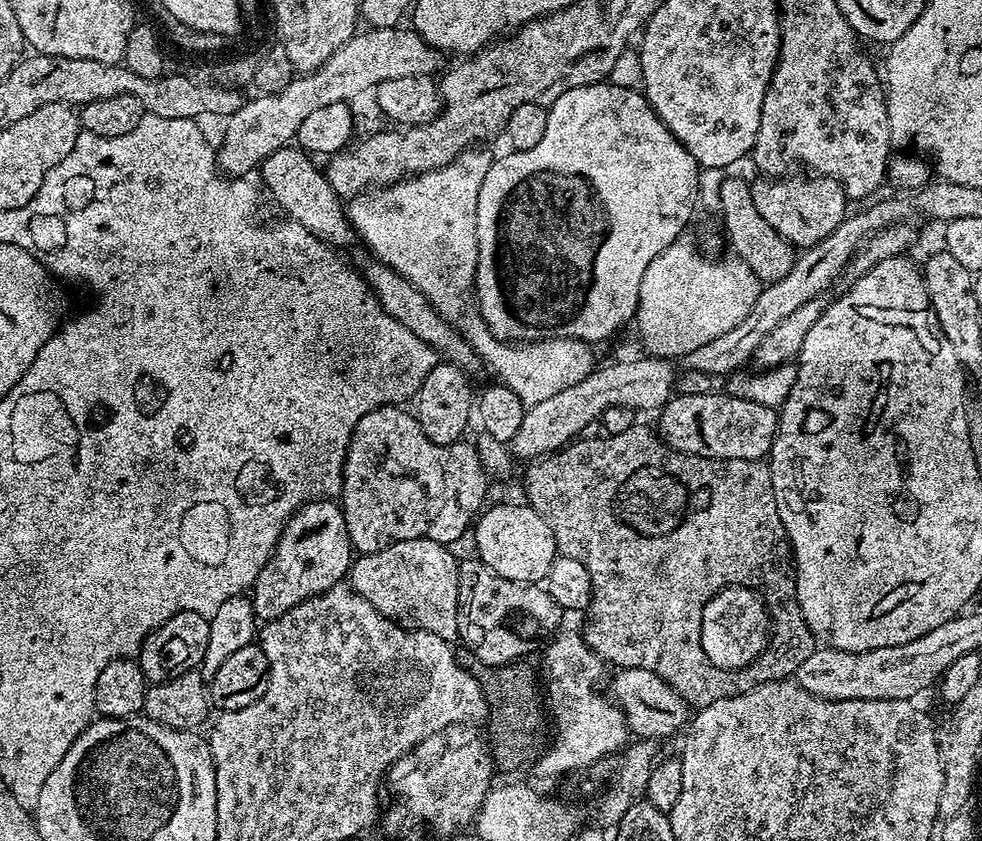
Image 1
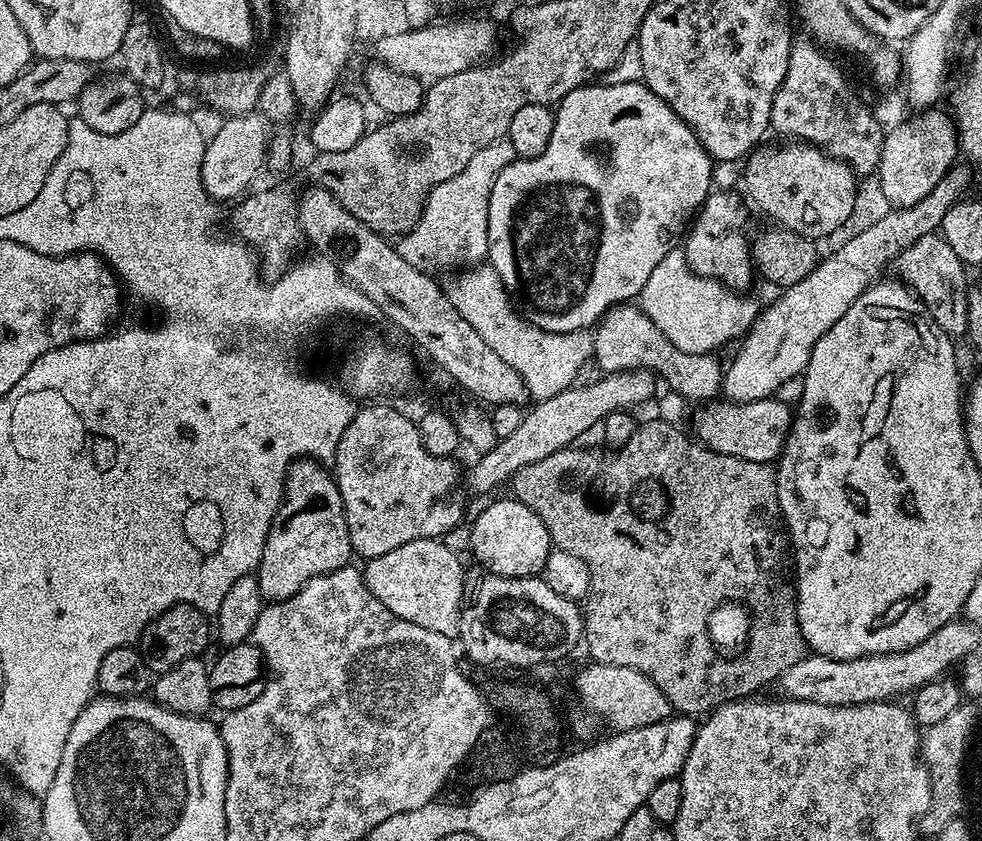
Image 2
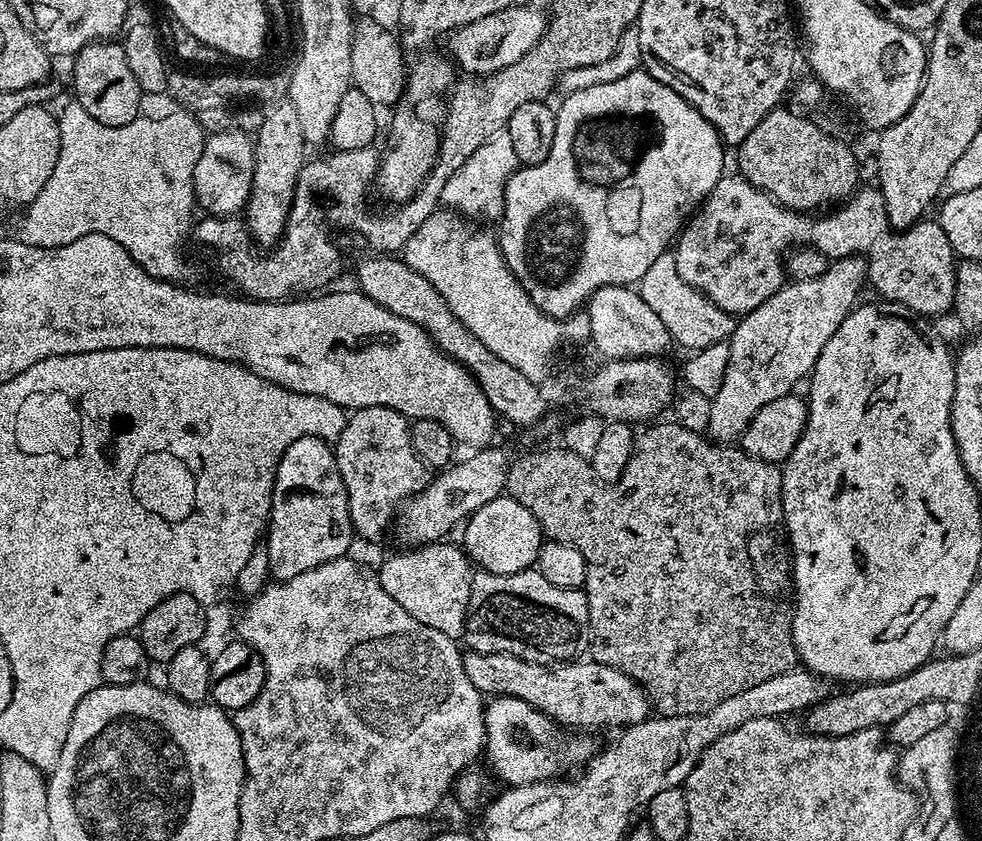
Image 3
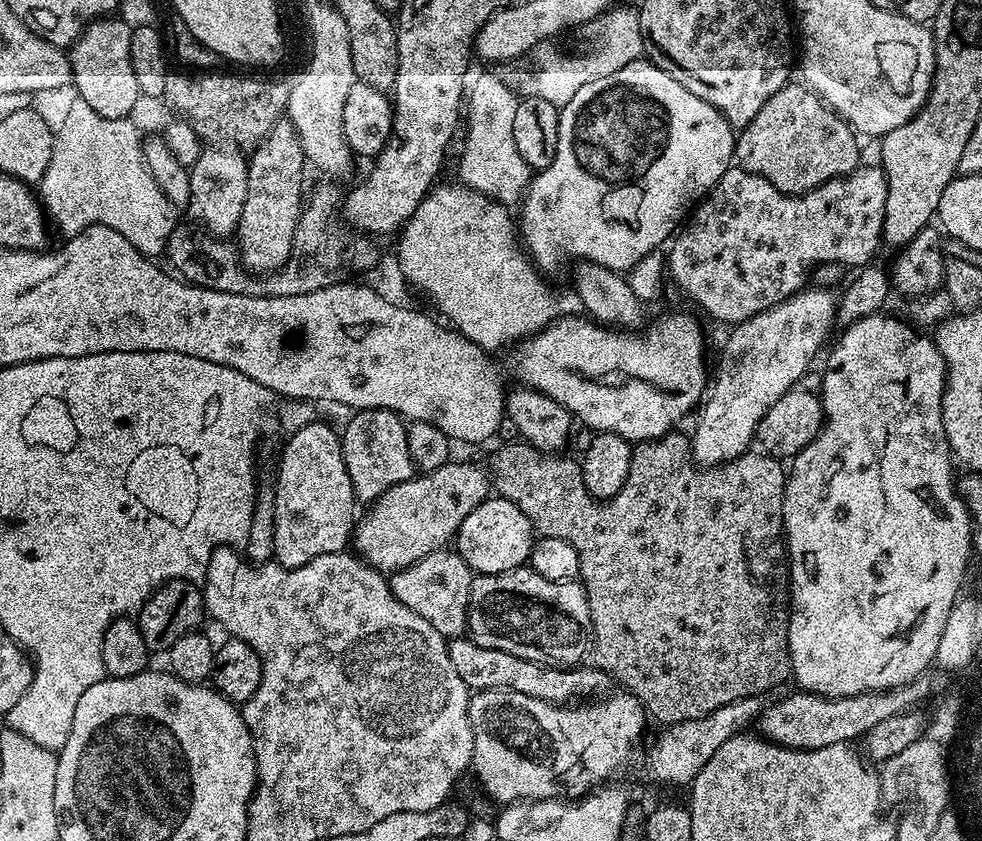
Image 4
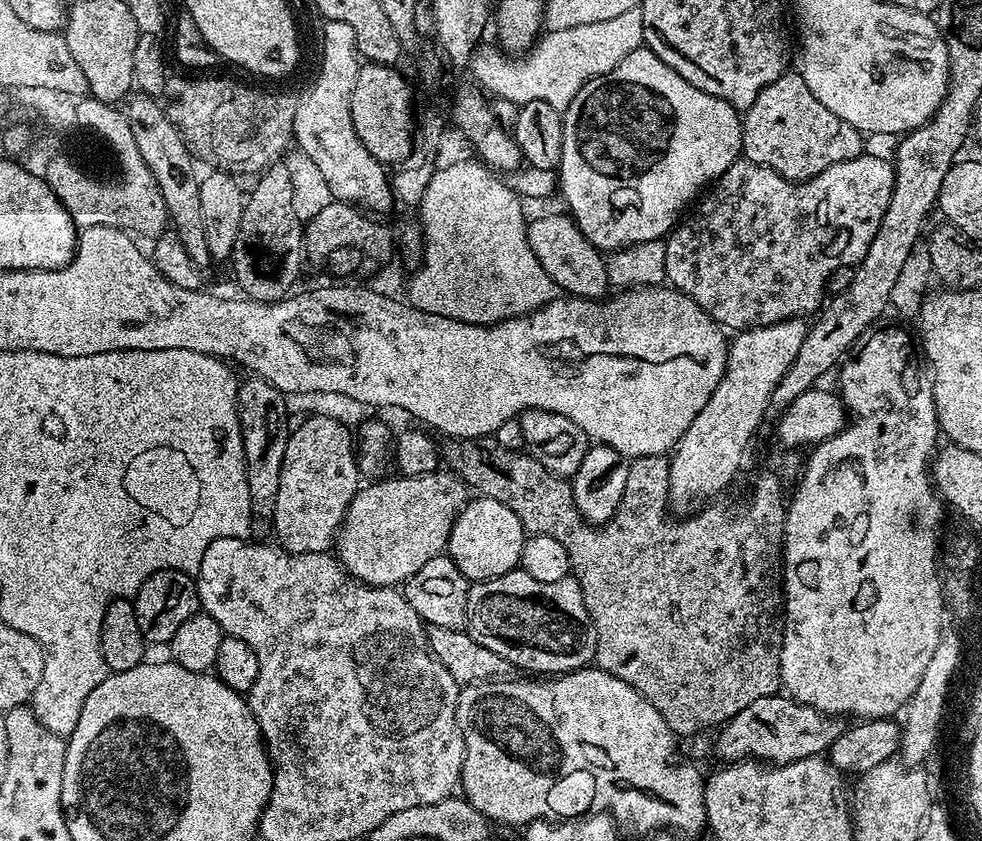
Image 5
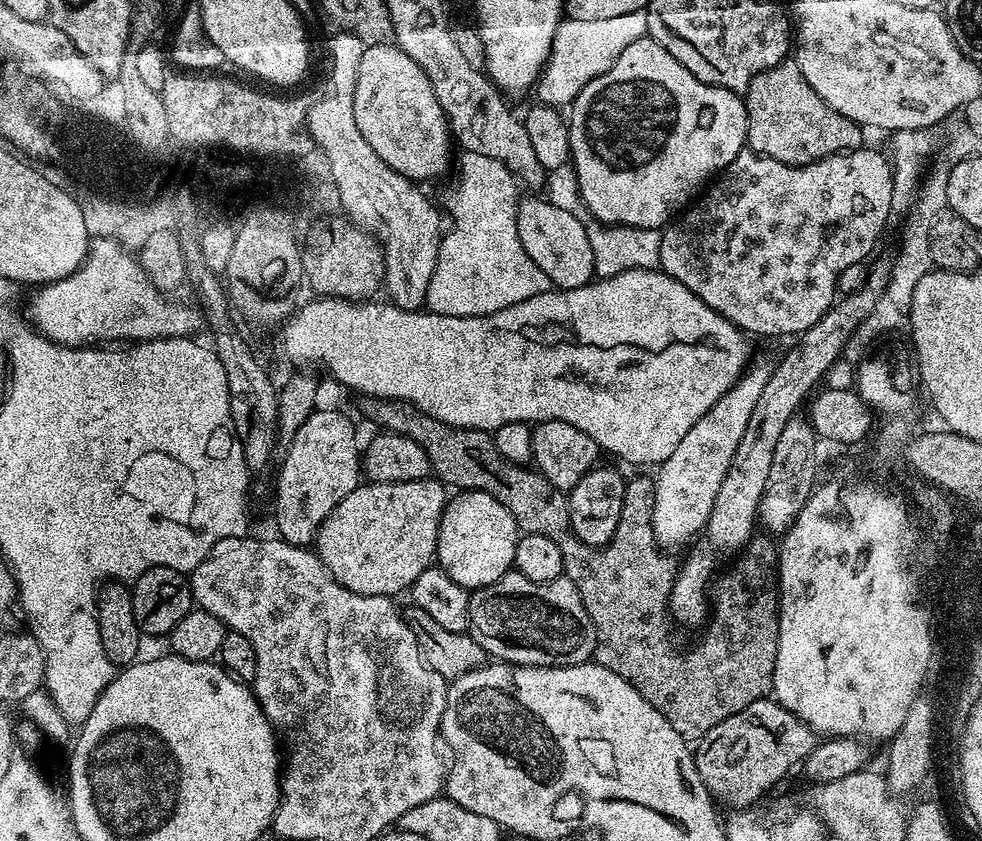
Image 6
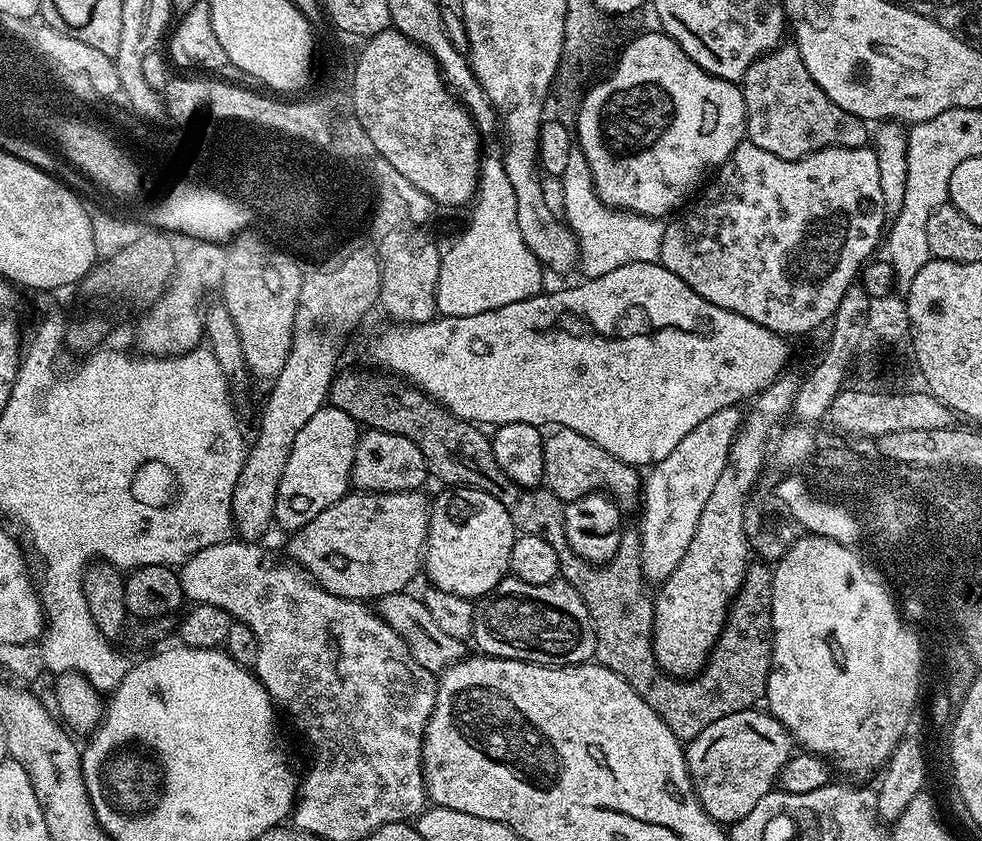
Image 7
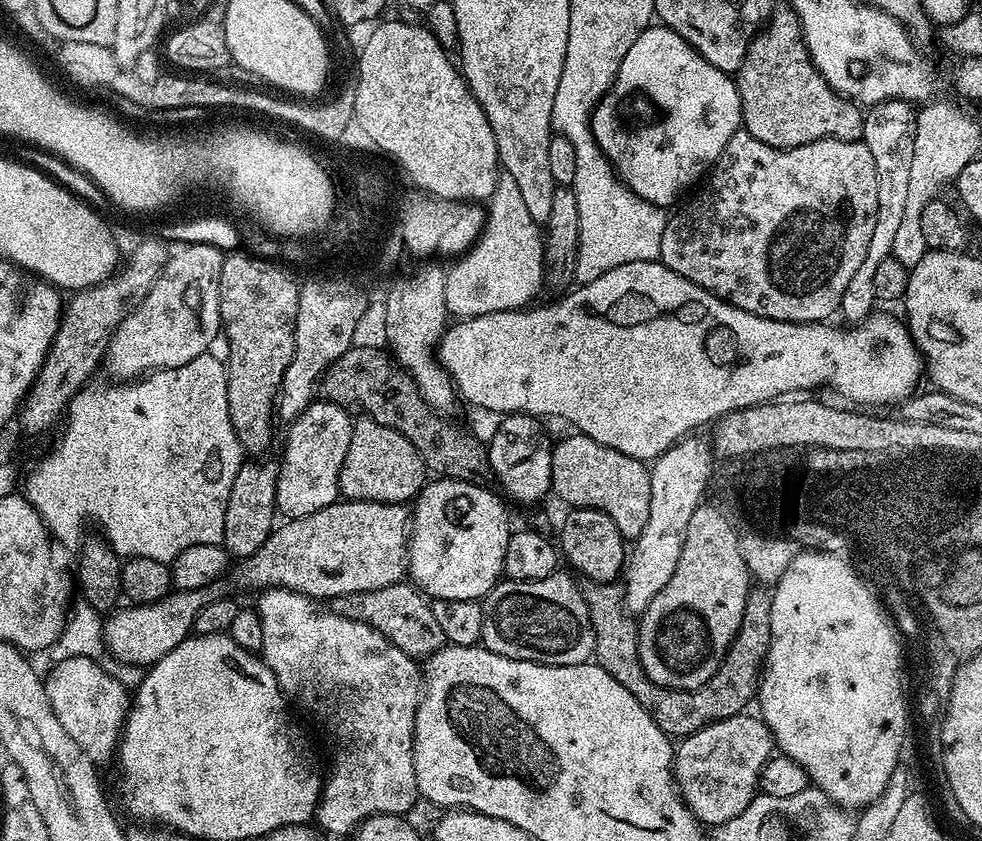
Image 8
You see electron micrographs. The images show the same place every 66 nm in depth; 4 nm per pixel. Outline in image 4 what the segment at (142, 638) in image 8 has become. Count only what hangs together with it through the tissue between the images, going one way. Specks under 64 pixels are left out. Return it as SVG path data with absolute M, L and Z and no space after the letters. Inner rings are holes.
M449 462L438 470L413 475L411 480L402 482L398 486L392 486L377 498L371 501L368 513L359 517L354 529L354 548L361 560L369 568L376 568L377 571L391 574L402 572L404 569L414 566L426 554L434 554L441 551L445 546L453 543L458 529L470 514L483 500L490 496L490 476L476 464L455 464Z

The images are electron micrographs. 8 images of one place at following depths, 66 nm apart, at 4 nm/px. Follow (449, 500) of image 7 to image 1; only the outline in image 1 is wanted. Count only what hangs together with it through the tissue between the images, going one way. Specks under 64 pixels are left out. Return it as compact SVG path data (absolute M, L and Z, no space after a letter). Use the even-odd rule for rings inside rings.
M527 503L485 507L474 524L475 555L494 574L523 584L540 584L550 574L550 562L558 554L554 534Z

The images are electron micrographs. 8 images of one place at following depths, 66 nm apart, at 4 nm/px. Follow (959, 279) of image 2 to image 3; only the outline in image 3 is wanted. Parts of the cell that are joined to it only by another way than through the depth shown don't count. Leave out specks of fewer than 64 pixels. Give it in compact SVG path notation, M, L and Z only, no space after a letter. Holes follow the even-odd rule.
M922 219L911 228L903 229L897 236L900 237L885 252L877 251L867 261L867 283L876 287L878 295L885 296L912 312L921 312L924 316L951 313L956 294L958 257L950 246L950 238L946 238L946 230L942 230L939 219Z

